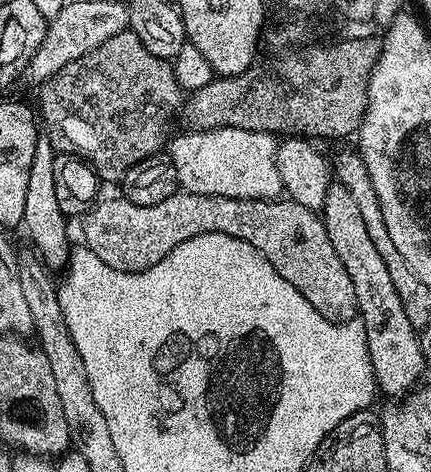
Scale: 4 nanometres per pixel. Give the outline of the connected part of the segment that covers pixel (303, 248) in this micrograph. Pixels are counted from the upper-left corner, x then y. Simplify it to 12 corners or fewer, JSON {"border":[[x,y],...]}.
{"border":[[290,198],[100,199],[82,243],[140,272],[197,234],[249,242],[327,320],[356,319],[319,212]]}

